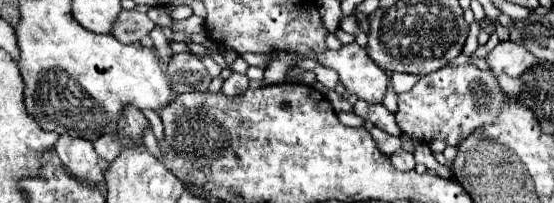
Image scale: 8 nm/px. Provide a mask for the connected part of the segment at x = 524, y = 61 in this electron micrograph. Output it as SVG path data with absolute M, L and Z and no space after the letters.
M499 42L487 56L485 56L487 66L495 74L507 74L511 78L519 78L527 68L535 66L537 60L527 52L521 44L515 42Z

